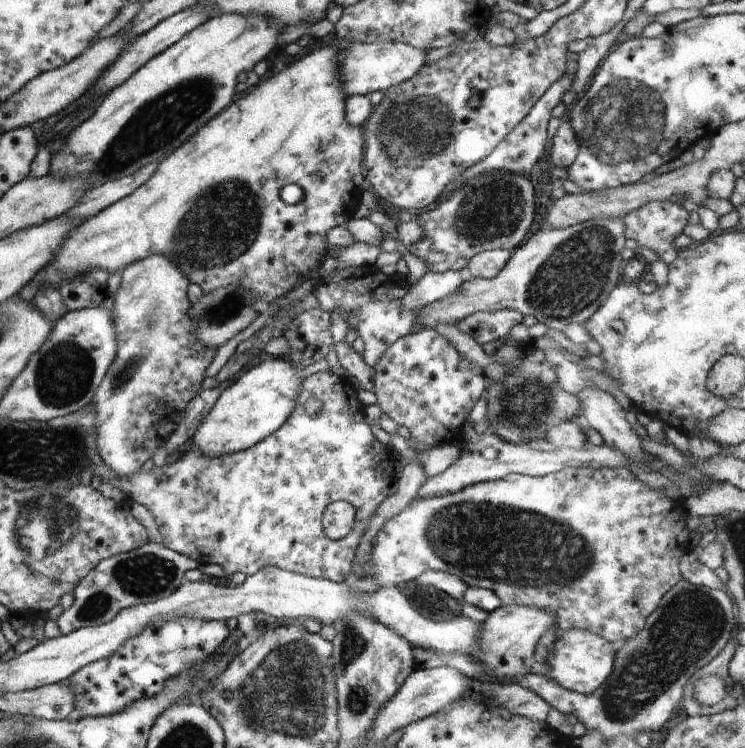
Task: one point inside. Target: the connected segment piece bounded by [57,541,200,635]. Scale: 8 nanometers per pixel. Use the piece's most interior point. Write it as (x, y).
(152, 572)

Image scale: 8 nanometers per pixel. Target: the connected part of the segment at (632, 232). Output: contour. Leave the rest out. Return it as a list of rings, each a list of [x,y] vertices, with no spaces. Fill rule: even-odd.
[[[644,202],[638,210],[632,210],[623,216],[622,224],[626,228],[624,236],[636,240],[639,248],[647,246],[656,252],[659,258],[670,265],[674,262],[677,255],[677,249],[673,245],[674,239],[683,233],[684,228],[688,224],[688,212],[682,204],[672,204],[672,202]]]

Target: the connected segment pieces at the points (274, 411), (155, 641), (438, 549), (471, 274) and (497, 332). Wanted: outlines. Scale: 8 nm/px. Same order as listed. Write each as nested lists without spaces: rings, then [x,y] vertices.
[[[271,357],[244,372],[236,382],[222,391],[208,416],[190,438],[191,446],[198,446],[204,458],[228,456],[250,449],[276,432],[294,412],[296,396],[304,382],[300,374],[296,374],[298,369],[286,359]]]
[[[182,616],[182,618],[164,620],[164,622],[152,622],[138,636],[132,636],[126,642],[122,642],[122,646],[114,654],[110,654],[110,658],[106,658],[103,662],[92,662],[68,678],[70,680],[68,688],[74,692],[73,710],[80,710],[83,718],[100,718],[100,716],[118,714],[124,708],[128,708],[132,702],[158,694],[170,684],[170,680],[174,680],[176,676],[184,676],[200,660],[214,655],[228,638],[229,632],[226,622],[220,620],[202,620],[202,618]]]
[[[580,466],[580,468],[564,468],[564,470],[541,477],[512,473],[500,480],[468,486],[454,494],[440,494],[434,498],[412,500],[406,510],[402,510],[396,518],[388,520],[384,528],[378,532],[372,546],[372,554],[370,554],[372,579],[376,580],[376,584],[380,587],[398,586],[398,584],[418,578],[420,574],[428,570],[448,572],[460,578],[468,587],[491,590],[500,598],[502,605],[548,610],[556,618],[556,628],[589,630],[619,647],[626,642],[626,639],[636,636],[638,631],[642,630],[646,618],[658,608],[662,597],[682,579],[679,569],[680,558],[690,550],[691,531],[687,526],[687,517],[688,509],[685,501],[675,491],[664,488],[650,489],[649,485],[637,479],[627,468],[594,469]]]
[[[492,249],[475,254],[468,266],[459,270],[462,280],[470,278],[494,278],[506,266],[512,252],[506,249]]]
[[[500,309],[497,311],[478,311],[455,324],[460,332],[472,336],[476,342],[483,346],[486,342],[506,339],[510,330],[516,324],[522,323],[523,314],[517,310]]]

